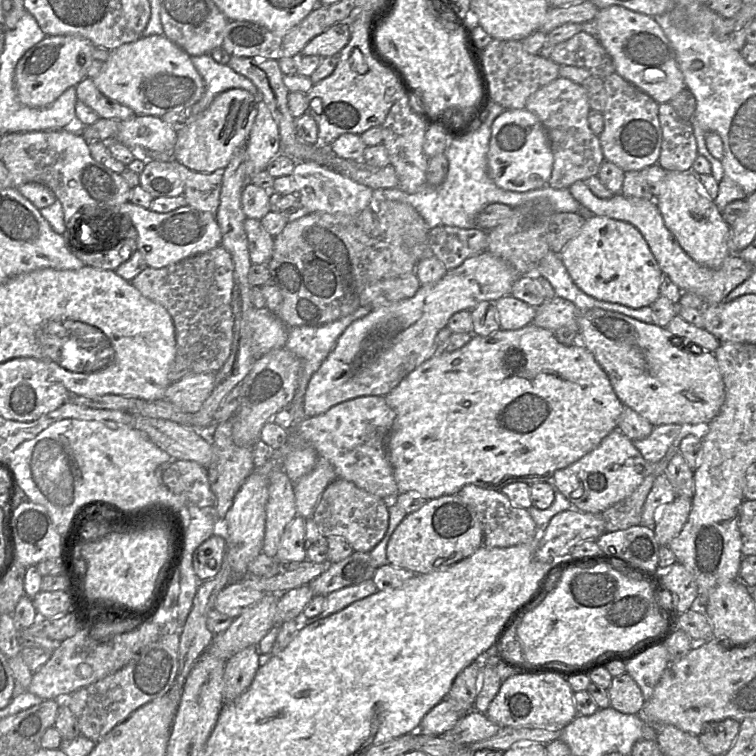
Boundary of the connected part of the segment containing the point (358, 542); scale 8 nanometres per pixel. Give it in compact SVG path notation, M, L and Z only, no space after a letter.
M337 477L322 493L312 518L325 537L341 536L354 551L369 552L382 540L387 531L389 503L357 487L354 483Z

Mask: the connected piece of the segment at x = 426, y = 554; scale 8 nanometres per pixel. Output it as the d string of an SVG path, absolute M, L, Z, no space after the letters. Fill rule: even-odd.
M459 494L429 499L419 510L409 513L392 533L387 544L391 565L427 574L442 571L471 556L484 542L482 523Z

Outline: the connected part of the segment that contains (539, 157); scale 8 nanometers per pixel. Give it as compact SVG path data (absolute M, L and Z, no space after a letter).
M505 109L492 123L487 165L489 178L501 189L527 192L547 185L553 170L553 153L547 131L527 109Z

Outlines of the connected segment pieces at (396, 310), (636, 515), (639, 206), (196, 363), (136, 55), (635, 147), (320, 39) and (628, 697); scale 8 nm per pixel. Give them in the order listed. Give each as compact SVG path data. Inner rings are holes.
M484 250L448 270L439 281L421 285L411 298L374 308L368 315L355 320L339 336L334 348L309 380L304 396L306 417L323 414L331 407L357 397L384 397L410 372L438 353L436 335L446 327L454 313L471 311L482 301L496 301L504 295L510 295L512 285L519 276L522 275L518 275L507 262Z
M681 425L681 432L668 449L665 456L655 464L650 464L650 473L642 483L625 499L617 502L602 512L606 532L625 530L635 525L641 525L641 514L644 502L656 477L663 473L676 452L680 441L690 433L702 438L705 426Z
M579 180L569 186L572 196L594 215L604 216L629 222L636 227L646 240L661 271L675 283L682 292L692 292L700 296L706 306L717 305L735 287L747 280L753 273L753 265L745 261L737 253L730 253L720 267L711 269L694 261L679 245L673 234L666 227L662 215L654 199L627 197L621 193L614 194L609 199L595 196L592 191Z
M220 245L209 251L187 257L176 263L170 264L162 268L152 268L147 266L136 277L134 277L131 280L132 285L136 289L138 289L143 296L162 305L172 317L173 324L175 327L176 354L168 373L168 377L171 382L175 382L186 375L200 374L205 372L215 373L224 365L224 363L228 359L231 353L231 346L234 336L234 316L231 307L232 289L234 284L233 272L234 272L234 264L232 258L230 254Z
M150 35L109 51L99 73L92 77L98 90L131 108L137 116L162 117L191 107L203 96L204 82L191 56L165 35Z
M615 71L604 78L603 83L607 98L602 112L604 129L598 137L605 161L614 163L624 172L641 171L655 165L663 140L658 116L659 104Z
M336 23L312 38L302 49L302 55L331 56L338 54L350 40L349 24Z
M627 673L612 678L607 689L610 705L624 714L638 714L644 705L640 687Z

